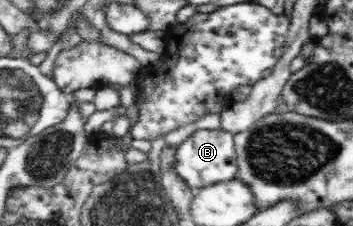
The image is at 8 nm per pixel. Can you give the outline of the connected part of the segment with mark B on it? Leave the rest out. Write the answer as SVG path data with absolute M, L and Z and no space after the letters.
M222 129L195 131L176 147L172 168L176 170L176 175L184 179L186 185L192 190L200 190L203 187L218 182L227 182L238 177L239 169L235 156L233 134Z

